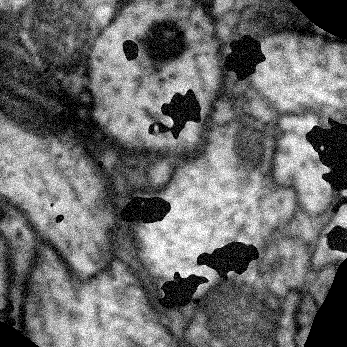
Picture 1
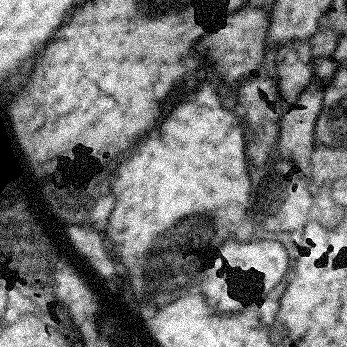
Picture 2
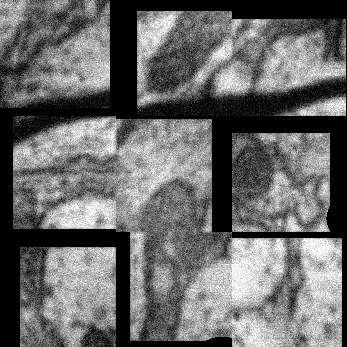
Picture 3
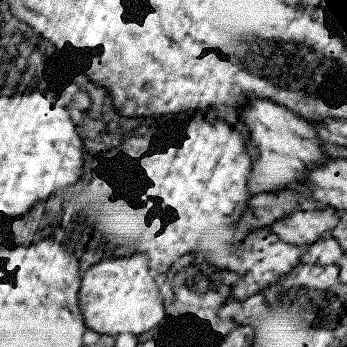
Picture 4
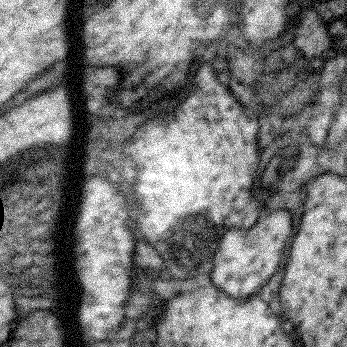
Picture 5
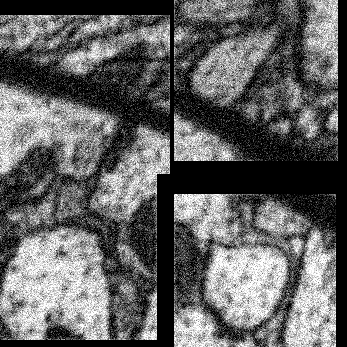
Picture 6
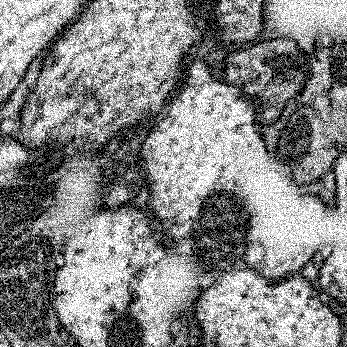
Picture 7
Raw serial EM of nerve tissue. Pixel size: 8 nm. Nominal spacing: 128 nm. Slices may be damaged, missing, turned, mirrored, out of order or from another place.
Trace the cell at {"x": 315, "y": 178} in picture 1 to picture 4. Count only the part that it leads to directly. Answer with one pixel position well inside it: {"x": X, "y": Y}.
{"x": 116, "y": 298}

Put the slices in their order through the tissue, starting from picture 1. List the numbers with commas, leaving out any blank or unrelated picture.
1, 5, 7, 2, 3, 4, 6

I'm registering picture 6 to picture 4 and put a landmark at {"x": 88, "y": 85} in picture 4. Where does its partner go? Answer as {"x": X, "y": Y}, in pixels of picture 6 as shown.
{"x": 44, "y": 174}

